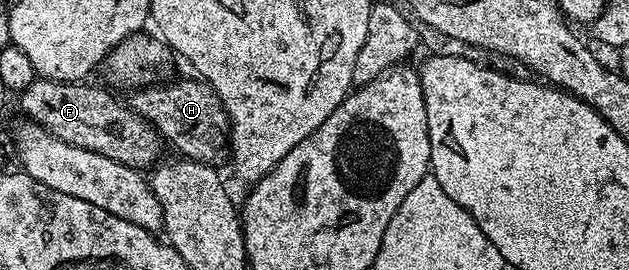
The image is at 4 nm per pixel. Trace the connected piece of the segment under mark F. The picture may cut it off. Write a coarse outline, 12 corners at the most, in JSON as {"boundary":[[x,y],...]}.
{"boundary":[[36,79],[22,116],[140,171],[159,132],[110,88]]}

